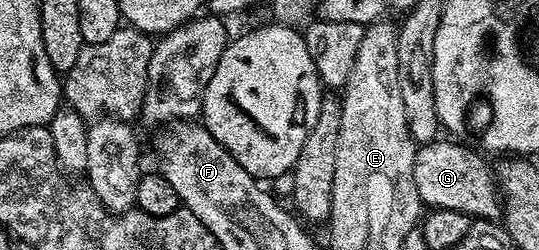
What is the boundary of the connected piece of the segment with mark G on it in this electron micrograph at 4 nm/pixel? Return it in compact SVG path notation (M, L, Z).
M436 139L415 150L413 183L417 183L417 195L424 206L432 209L461 211L473 219L495 219L501 213L501 201L497 196L497 177L482 161L478 152L458 145L455 139Z

